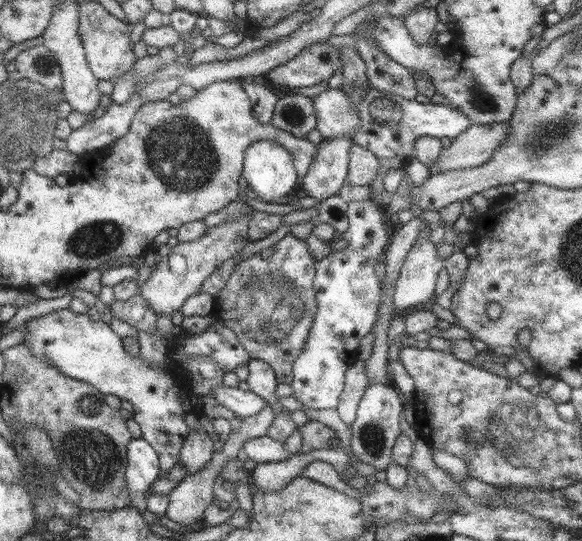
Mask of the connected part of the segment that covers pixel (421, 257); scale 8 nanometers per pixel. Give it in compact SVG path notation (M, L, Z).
M427 224L427 226L418 231L414 244L406 253L406 258L399 270L399 276L397 276L397 282L395 282L395 288L393 288L393 296L391 296L391 299L393 299L394 313L397 316L406 316L407 314L403 313L405 309L415 307L420 303L426 303L433 297L433 287L435 287L435 277L437 277L435 273L439 269L443 269L444 259L437 259L435 247L429 241L431 230L432 228Z

